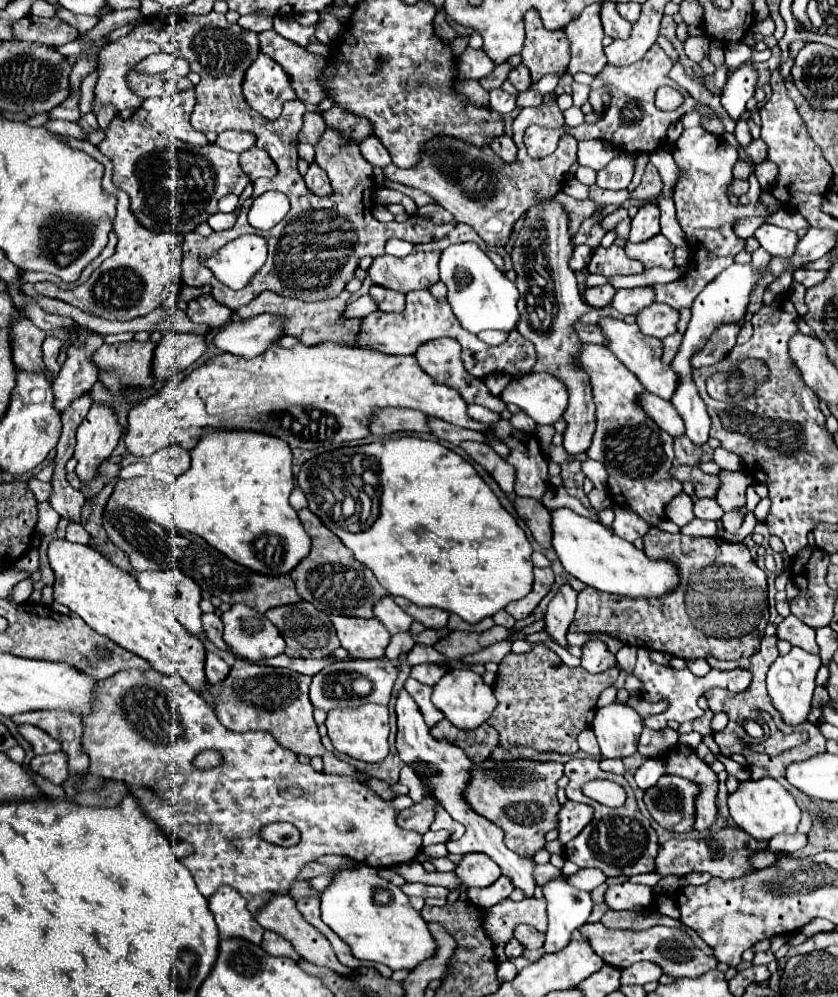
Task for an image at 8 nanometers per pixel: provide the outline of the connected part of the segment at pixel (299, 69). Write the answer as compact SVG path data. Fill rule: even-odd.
M266 30L258 34L260 50L276 60L284 72L288 72L294 82L294 92L298 100L308 104L320 104L326 98L326 90L320 84L320 72L326 68L328 60L318 54L310 54L306 48L282 38L276 30Z

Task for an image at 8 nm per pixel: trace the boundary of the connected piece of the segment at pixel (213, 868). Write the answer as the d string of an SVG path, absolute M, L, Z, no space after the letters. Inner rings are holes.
M122 670L110 678L106 678L104 682L98 682L98 700L94 700L94 712L90 712L90 716L82 716L82 722L84 722L84 732L82 732L82 748L84 752L88 754L90 758L90 770L92 774L100 774L108 780L120 780L124 782L130 792L138 798L140 806L144 808L142 812L152 818L156 822L156 826L160 826L160 830L172 840L184 840L184 842L190 842L192 844L192 854L182 858L182 864L192 872L194 876L194 882L200 890L200 894L204 898L210 898L214 894L214 890L218 890L220 886L230 886L234 888L236 892L240 892L246 902L248 902L248 910L252 916L256 916L256 912L260 908L266 906L266 902L272 898L272 896L280 896L280 894L286 894L292 886L292 882L298 878L300 870L308 864L308 862L314 862L316 858L324 856L324 854L340 854L344 858L350 858L350 860L356 860L360 864L366 864L366 866L372 866L372 868L392 868L396 864L404 864L404 862L412 862L420 850L422 850L422 836L416 834L416 832L410 832L410 830L402 830L398 824L396 824L396 816L398 816L398 810L382 800L376 792L372 792L366 782L370 780L370 776L362 774L362 772L356 772L352 776L330 776L330 774L324 774L324 772L316 772L310 764L300 764L298 762L298 756L286 748L280 748L280 744L274 740L274 736L270 736L268 732L264 730L258 730L258 732L244 732L244 734L238 734L238 732L232 732L228 728L224 728L220 724L220 720L216 718L216 712L212 706L208 706L196 692L192 692L192 688L188 688L188 684L178 678L178 676L168 676L168 674L162 674L162 672L156 672L156 670ZM204 750L216 750L220 752L222 756L222 762L214 768L202 768L198 770L192 762L194 758L204 752ZM270 822L290 822L294 824L300 834L302 834L302 842L298 846L292 846L292 848L282 848L282 846L274 846L274 844L268 844L260 838L260 828L270 824Z

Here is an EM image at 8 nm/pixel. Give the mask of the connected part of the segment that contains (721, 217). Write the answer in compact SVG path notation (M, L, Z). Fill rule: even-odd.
M702 127L684 129L680 140L672 148L672 156L676 166L680 168L680 176L674 188L676 218L688 240L692 252L692 266L680 280L672 284L654 284L654 290L656 302L668 304L672 308L690 308L692 300L700 294L700 290L724 268L728 268L734 262L734 256L744 248L746 240L734 234L734 224L744 216L766 217L772 212L760 203L745 206L730 204L728 186L733 179L732 171L734 164L738 162L738 152L722 136L708 134Z

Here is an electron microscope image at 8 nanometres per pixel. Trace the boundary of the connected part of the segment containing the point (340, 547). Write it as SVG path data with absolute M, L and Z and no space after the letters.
M302 508L298 516L312 538L312 552L290 574L300 598L312 602L324 614L372 618L374 604L382 600L382 596L388 596L388 590L382 588L382 584L364 564L354 560L352 552L318 520L318 516L314 516L308 508Z

